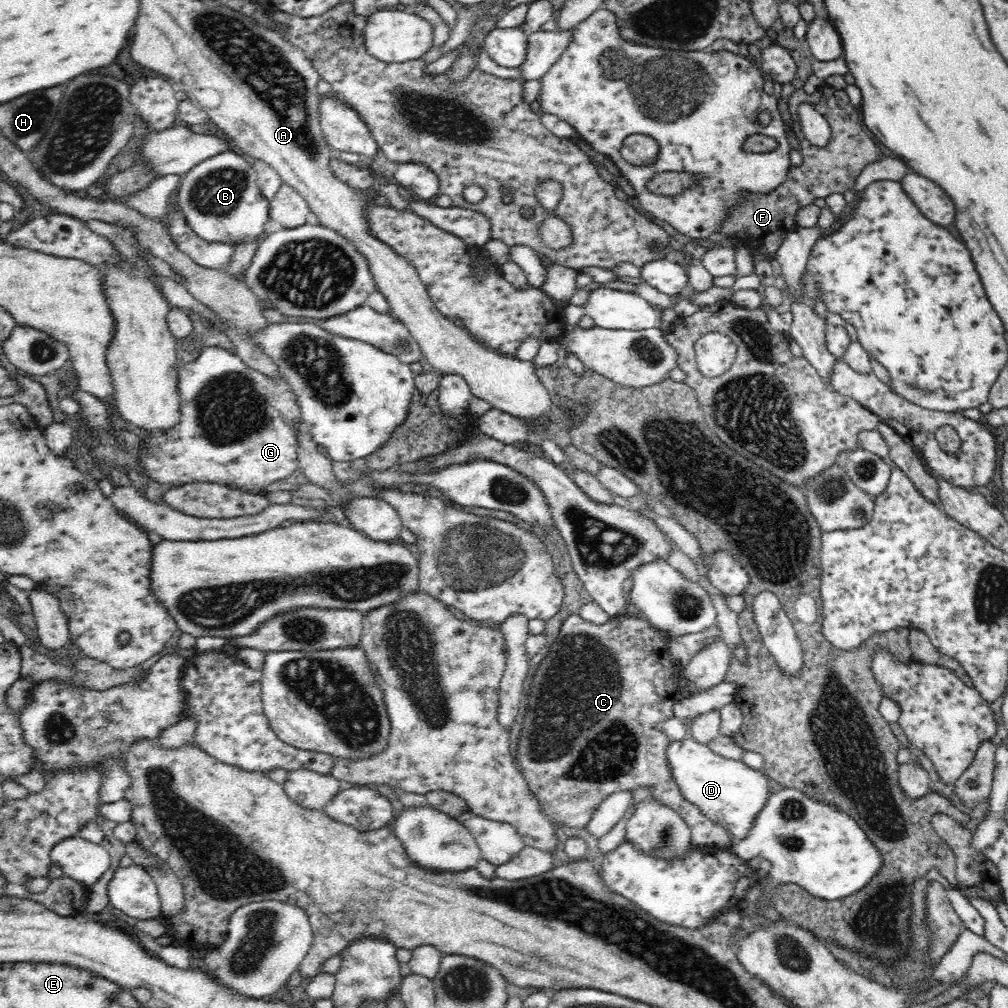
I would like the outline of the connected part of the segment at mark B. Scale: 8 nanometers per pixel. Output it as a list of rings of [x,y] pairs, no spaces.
[[[234,151],[220,152],[185,173],[178,187],[178,208],[189,228],[208,244],[252,244],[265,236],[269,200],[259,187],[254,168]]]

